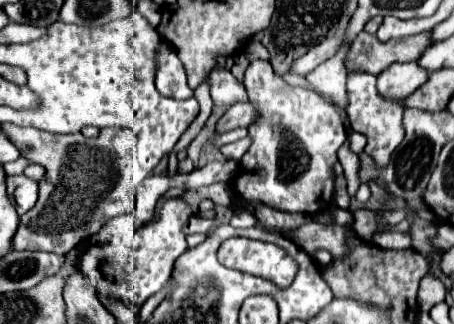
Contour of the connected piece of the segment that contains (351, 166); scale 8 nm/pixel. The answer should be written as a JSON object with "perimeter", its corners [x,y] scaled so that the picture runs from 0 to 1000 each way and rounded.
{"perimeter":[[[758,441],[758,454],[744,466],[744,491],[758,515],[758,546],[767,565],[767,602],[780,608],[789,590],[789,571],[793,571],[789,565],[789,478],[767,460],[767,441]]]}

